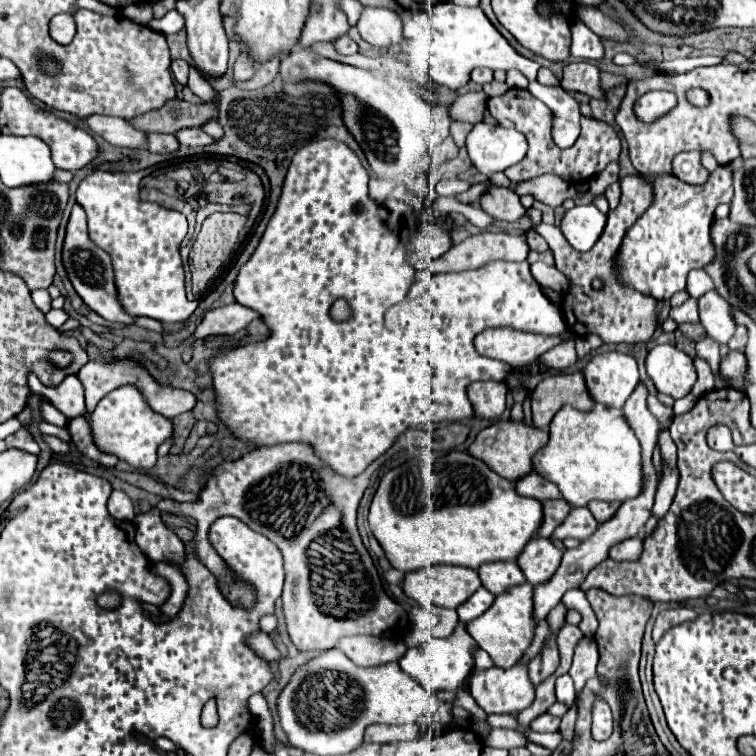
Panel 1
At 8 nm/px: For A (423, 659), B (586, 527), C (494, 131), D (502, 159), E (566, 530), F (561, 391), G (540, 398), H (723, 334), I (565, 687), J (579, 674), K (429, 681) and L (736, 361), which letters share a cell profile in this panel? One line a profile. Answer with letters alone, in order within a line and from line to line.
A K
B E
C D
F G
H
I
J
L

